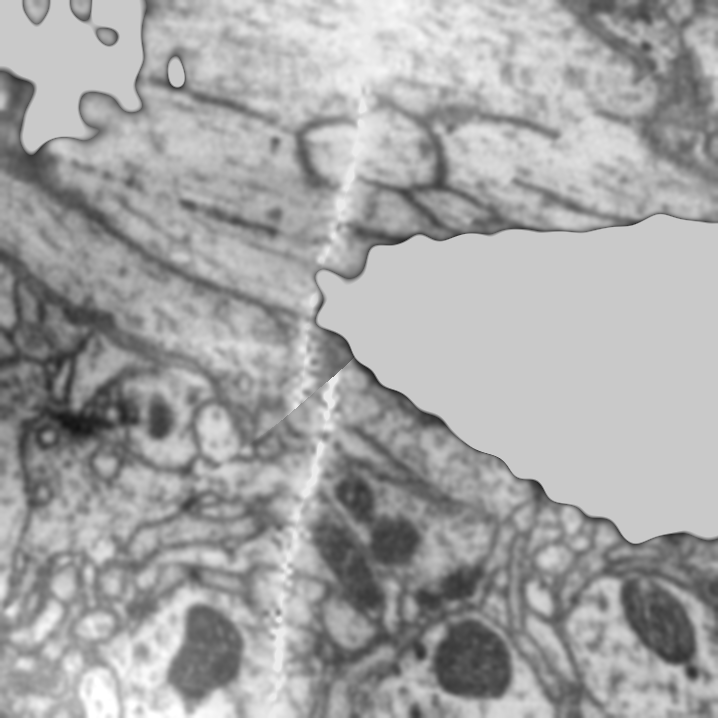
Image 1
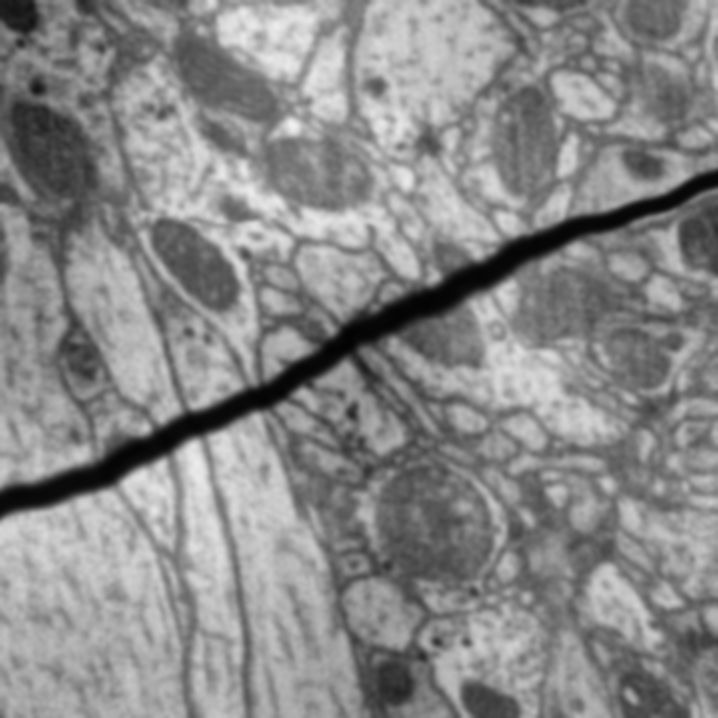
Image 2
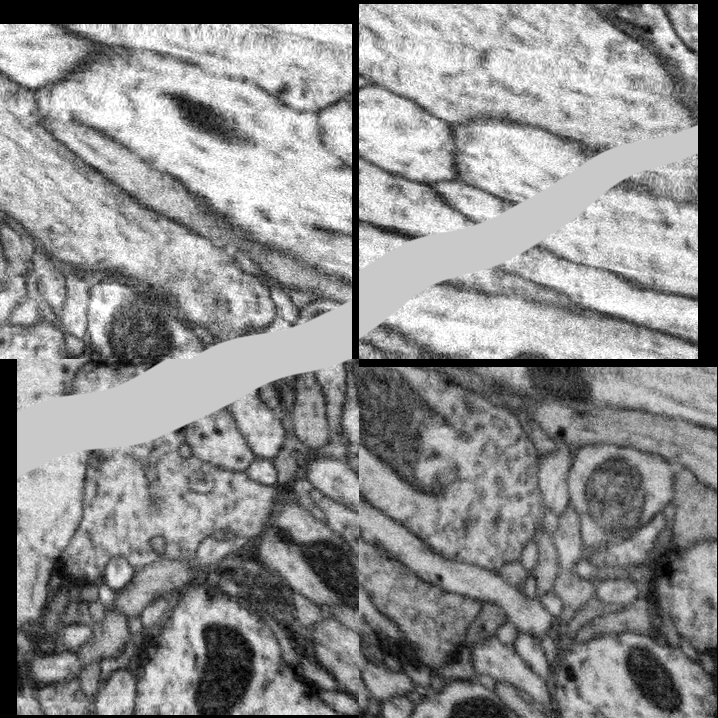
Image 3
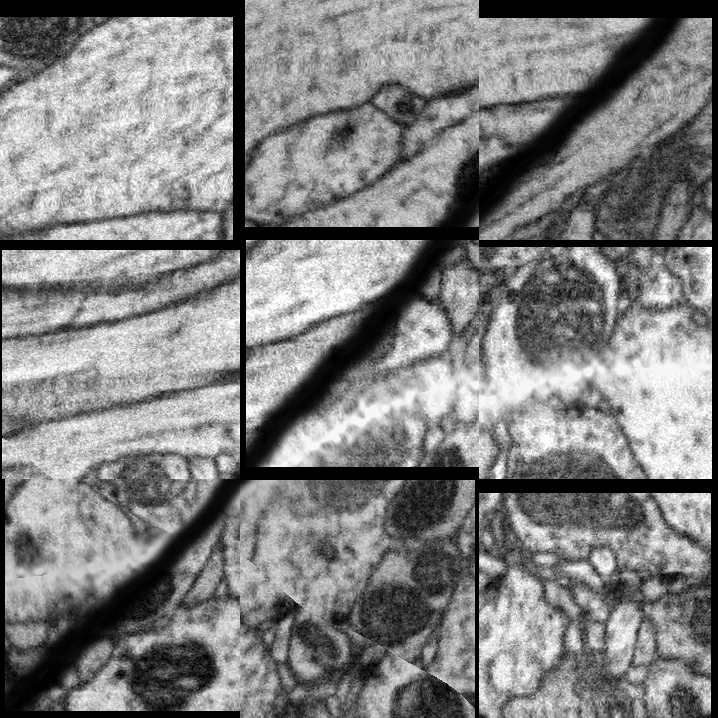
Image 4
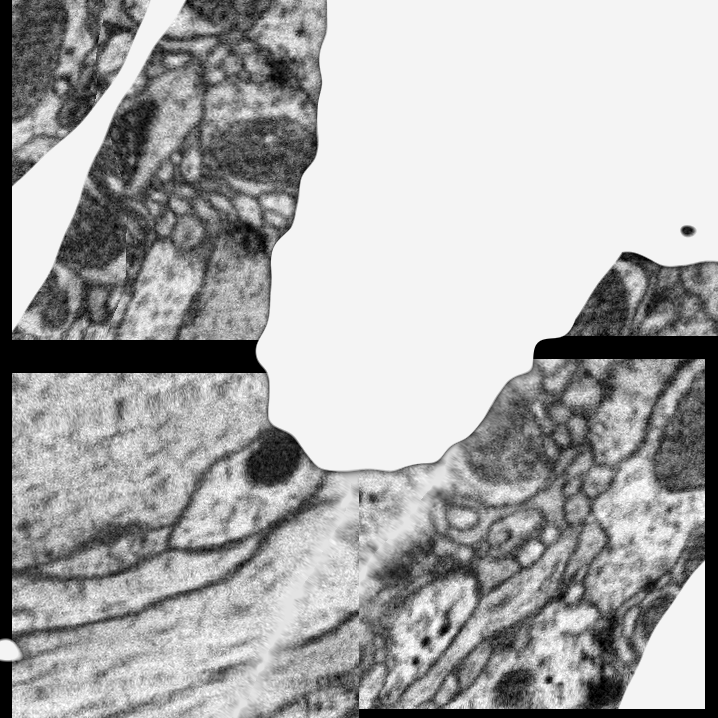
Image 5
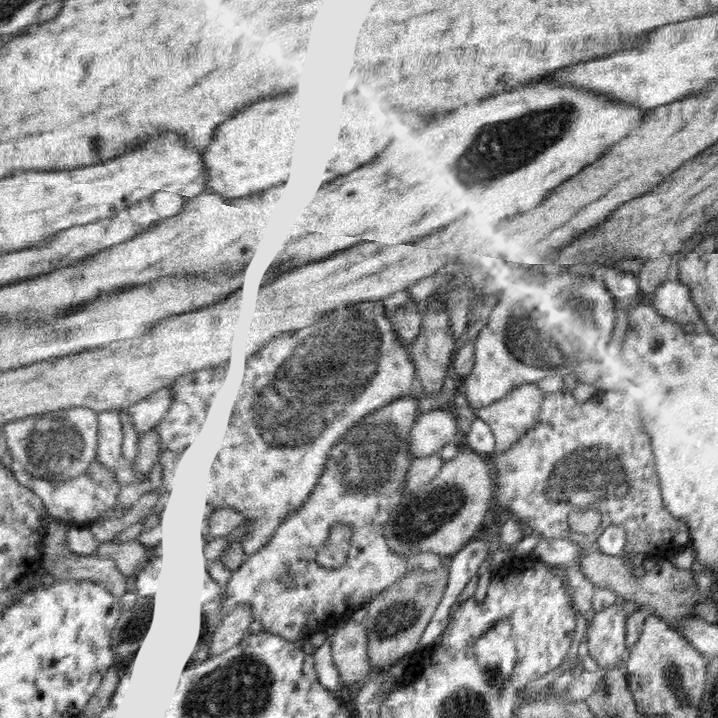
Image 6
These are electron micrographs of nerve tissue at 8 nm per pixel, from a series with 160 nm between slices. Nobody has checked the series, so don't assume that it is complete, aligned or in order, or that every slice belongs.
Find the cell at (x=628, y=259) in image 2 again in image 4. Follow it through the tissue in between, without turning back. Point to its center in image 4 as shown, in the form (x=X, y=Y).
(x=404, y=601)

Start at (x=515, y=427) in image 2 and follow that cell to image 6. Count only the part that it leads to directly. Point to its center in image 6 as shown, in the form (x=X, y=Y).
(x=235, y=623)

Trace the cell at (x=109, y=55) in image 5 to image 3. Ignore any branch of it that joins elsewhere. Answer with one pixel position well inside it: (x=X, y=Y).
(x=337, y=481)

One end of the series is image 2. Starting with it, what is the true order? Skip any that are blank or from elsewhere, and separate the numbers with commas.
2, 5, 4, 6, 3, 1

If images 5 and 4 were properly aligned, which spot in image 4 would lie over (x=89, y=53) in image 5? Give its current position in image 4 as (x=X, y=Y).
(x=436, y=427)

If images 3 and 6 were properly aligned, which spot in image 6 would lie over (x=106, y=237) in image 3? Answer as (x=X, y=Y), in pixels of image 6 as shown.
(x=633, y=250)

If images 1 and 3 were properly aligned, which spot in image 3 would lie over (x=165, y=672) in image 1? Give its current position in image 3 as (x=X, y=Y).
(x=177, y=694)

